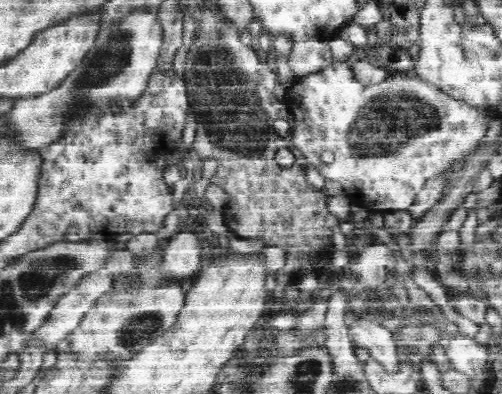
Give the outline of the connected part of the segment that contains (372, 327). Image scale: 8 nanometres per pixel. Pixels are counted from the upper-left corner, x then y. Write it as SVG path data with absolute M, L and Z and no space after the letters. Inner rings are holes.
M360 318L349 326L353 341L358 346L368 347L374 362L380 364L388 375L396 375L402 369L402 355L392 339L391 329L384 329L384 325L364 319Z

